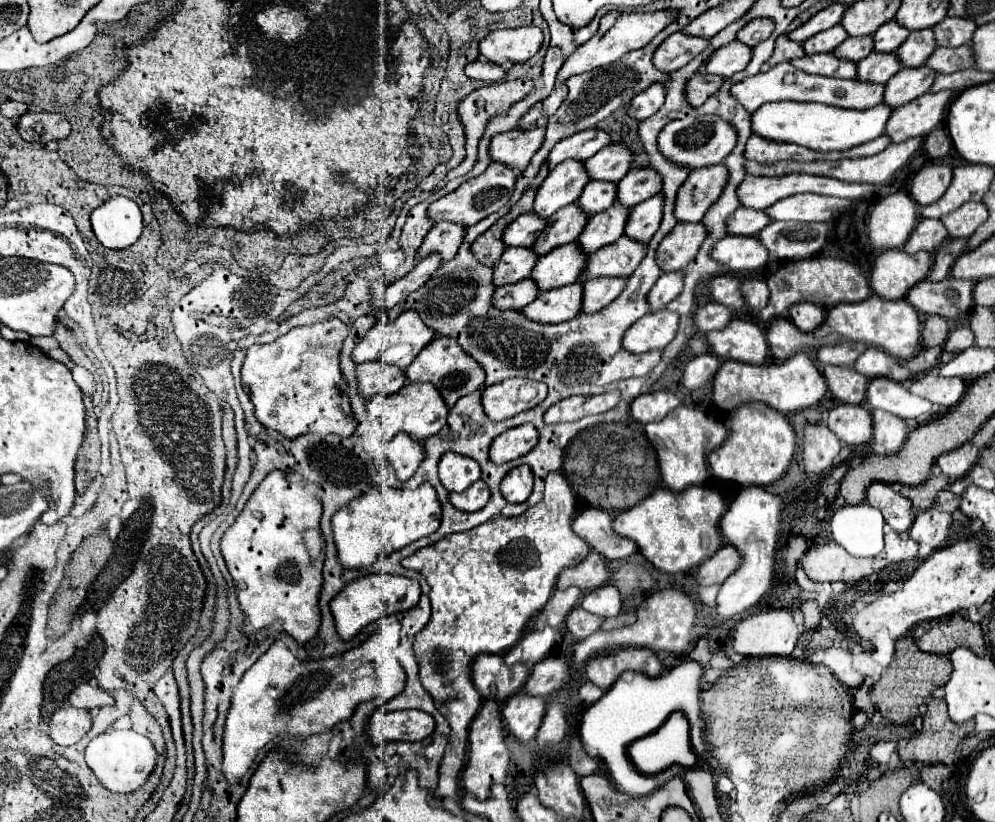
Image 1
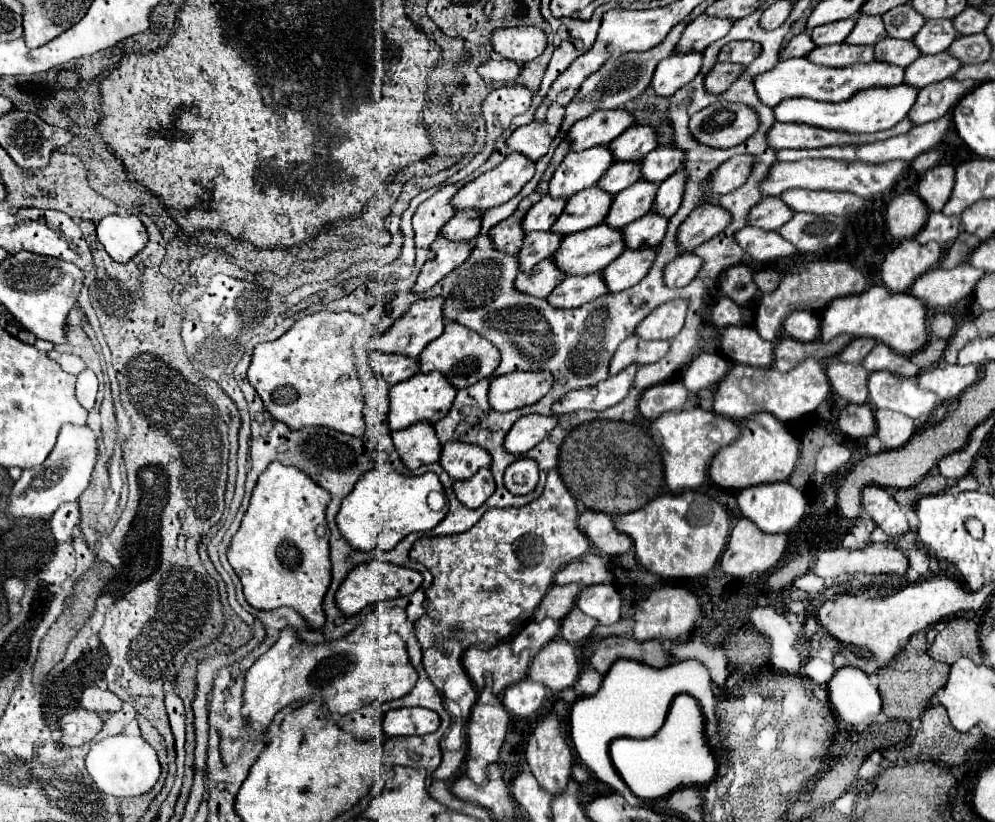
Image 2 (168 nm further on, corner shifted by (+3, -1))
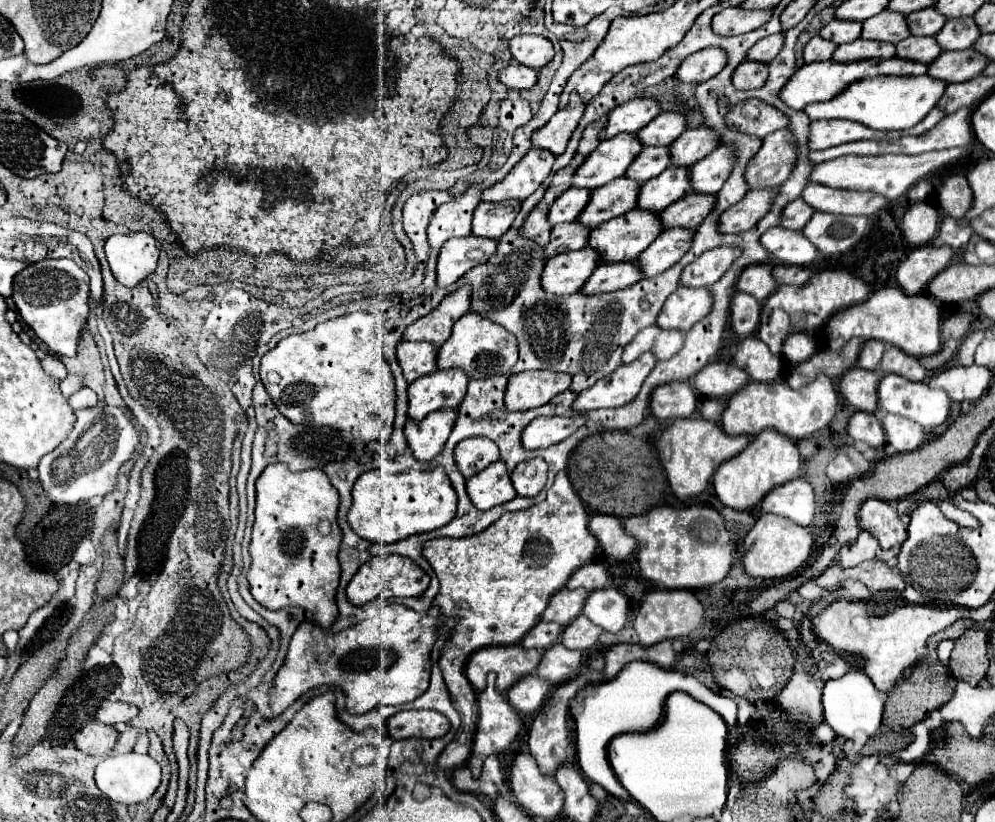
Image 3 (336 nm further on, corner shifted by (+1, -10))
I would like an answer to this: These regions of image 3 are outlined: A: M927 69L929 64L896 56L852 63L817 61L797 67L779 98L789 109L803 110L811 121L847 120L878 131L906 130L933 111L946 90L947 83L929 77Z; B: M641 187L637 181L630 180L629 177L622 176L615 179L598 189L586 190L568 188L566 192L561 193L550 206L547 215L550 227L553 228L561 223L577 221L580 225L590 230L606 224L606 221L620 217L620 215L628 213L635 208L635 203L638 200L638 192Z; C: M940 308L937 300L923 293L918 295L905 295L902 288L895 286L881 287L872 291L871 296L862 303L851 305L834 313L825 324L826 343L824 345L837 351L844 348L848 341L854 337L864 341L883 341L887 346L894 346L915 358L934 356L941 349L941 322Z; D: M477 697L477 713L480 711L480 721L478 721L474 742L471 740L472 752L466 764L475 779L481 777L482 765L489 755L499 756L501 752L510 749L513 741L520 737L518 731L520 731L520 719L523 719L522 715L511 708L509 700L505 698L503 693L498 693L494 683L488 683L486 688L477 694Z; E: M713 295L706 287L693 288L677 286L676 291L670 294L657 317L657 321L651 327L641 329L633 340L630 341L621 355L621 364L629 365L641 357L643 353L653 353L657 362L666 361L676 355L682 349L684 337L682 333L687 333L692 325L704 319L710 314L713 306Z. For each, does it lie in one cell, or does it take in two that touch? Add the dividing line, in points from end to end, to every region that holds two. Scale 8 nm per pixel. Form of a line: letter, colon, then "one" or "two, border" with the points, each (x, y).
A: two, border (926, 74), (862, 78), (855, 80), (837, 96), (825, 101), (809, 102), (802, 109)
B: two, border (592, 190), (586, 204), (577, 214), (576, 219)
C: one
D: one
E: two, border (654, 324), (662, 329), (676, 329), (682, 332)

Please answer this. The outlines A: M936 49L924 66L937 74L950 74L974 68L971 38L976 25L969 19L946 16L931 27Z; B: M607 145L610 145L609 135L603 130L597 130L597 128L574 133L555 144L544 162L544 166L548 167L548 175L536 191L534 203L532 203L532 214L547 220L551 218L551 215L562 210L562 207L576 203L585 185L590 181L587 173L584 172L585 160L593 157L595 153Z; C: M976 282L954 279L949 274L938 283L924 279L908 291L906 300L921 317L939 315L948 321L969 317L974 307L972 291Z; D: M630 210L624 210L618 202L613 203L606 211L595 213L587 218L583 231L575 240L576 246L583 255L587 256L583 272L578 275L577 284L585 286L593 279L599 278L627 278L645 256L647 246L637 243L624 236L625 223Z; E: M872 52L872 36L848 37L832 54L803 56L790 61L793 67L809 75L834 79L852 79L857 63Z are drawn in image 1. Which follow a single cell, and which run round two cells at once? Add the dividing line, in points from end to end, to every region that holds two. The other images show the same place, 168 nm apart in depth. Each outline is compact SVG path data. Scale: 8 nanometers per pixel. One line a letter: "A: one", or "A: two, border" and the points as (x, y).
A: two, border (969, 44), (961, 44), (958, 47), (936, 46)
B: two, border (583, 162), (568, 158), (548, 172)
C: one
D: two, border (623, 236), (619, 236), (609, 245), (603, 246), (587, 256)
E: two, border (831, 54), (844, 61), (856, 64)

